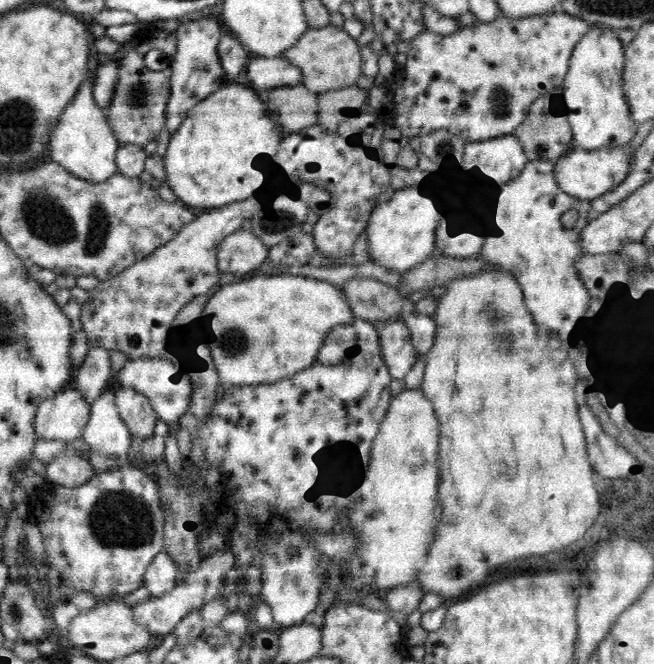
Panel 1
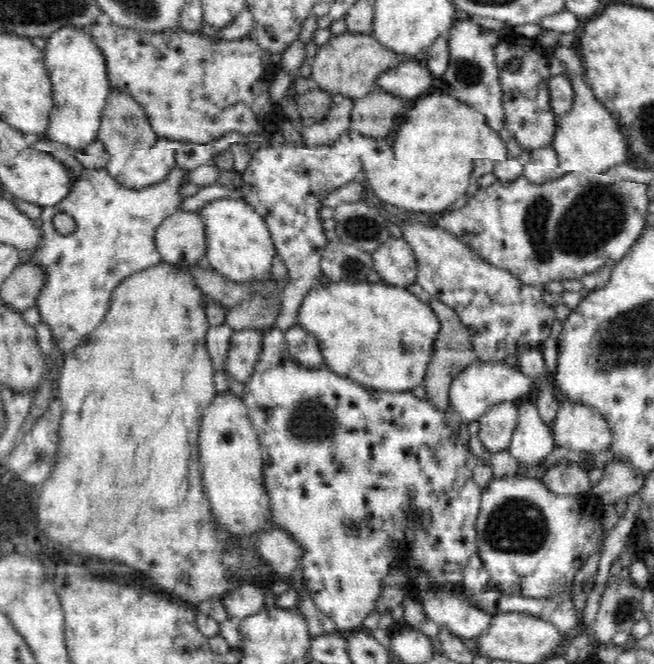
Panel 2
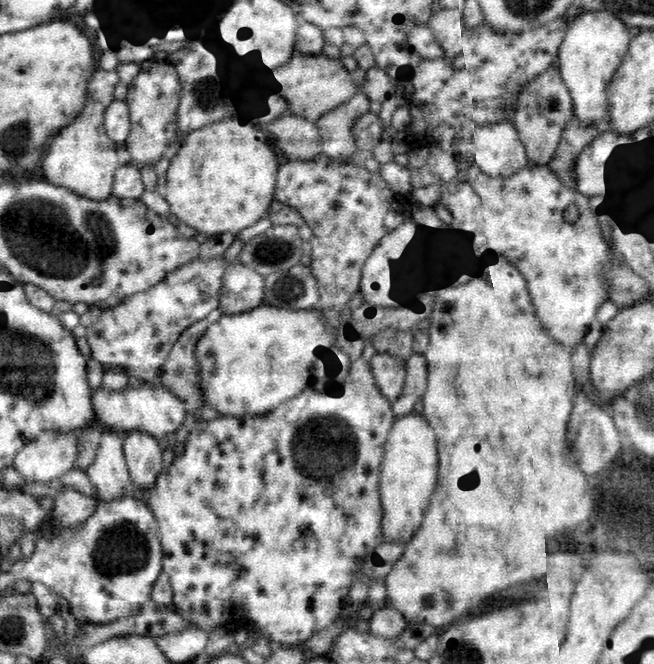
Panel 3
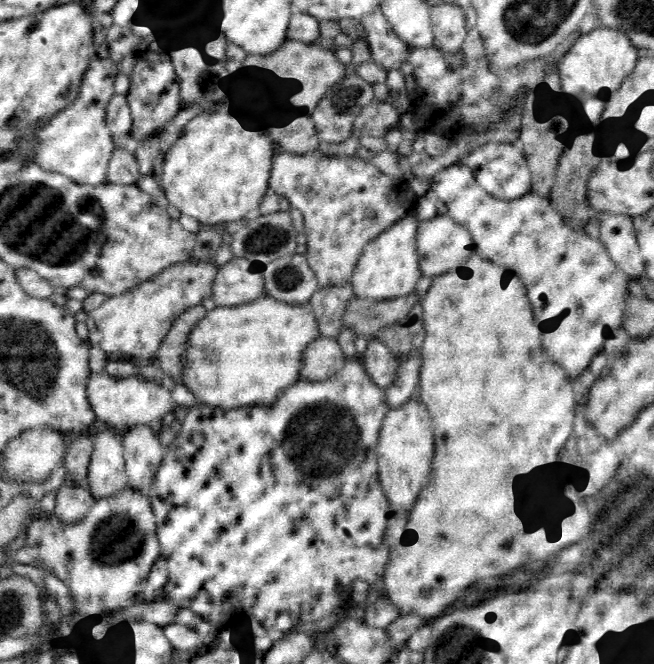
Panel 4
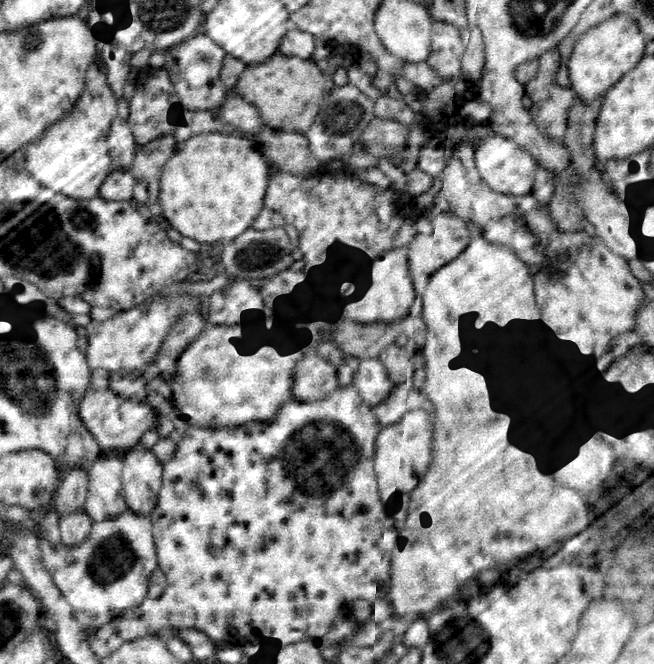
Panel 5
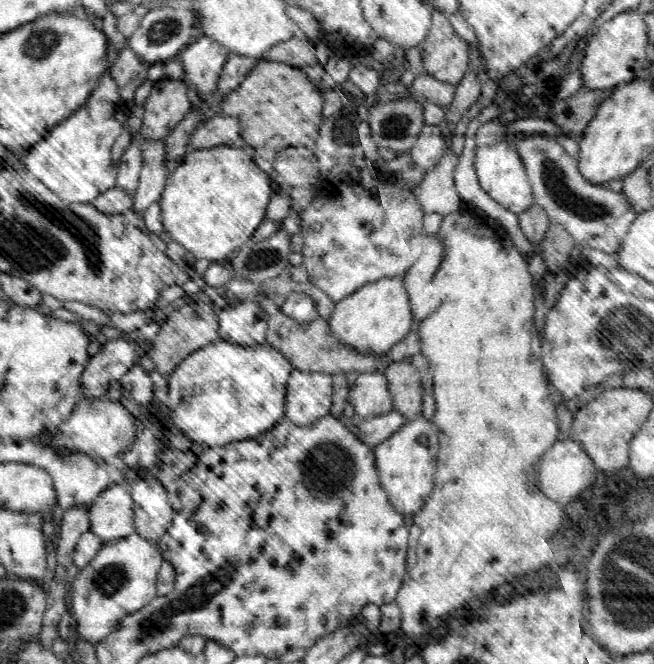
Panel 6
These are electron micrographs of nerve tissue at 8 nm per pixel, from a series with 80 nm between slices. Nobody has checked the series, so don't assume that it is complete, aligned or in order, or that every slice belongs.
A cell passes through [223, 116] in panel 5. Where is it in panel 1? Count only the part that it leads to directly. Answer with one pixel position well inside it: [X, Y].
[265, 73]

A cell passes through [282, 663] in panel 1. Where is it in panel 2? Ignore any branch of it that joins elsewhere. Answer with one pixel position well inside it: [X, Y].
[330, 650]

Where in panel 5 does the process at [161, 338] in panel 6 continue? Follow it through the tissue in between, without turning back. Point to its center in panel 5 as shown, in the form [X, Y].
[183, 332]

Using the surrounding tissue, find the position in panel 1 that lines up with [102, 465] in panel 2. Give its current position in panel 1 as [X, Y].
[534, 465]

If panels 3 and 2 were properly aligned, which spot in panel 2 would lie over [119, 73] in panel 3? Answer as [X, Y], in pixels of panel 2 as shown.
[553, 57]

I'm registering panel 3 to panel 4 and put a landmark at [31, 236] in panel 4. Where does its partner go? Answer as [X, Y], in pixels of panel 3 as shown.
[33, 252]

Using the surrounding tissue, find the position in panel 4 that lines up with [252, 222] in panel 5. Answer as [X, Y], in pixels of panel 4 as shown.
[254, 211]

